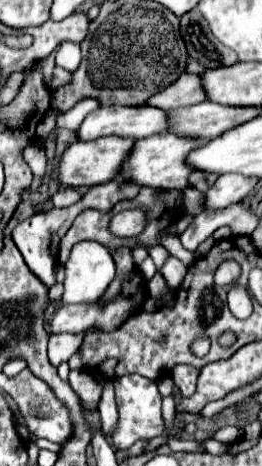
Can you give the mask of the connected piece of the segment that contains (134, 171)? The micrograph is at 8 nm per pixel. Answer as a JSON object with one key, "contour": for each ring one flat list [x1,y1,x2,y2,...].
{"contour":[[151,135,145,139,135,141,133,149,129,151,121,173,117,175,121,181,131,181,139,187,153,187,153,189,185,189,187,187,187,167,183,167,183,155,191,151,195,143,187,143,187,139,175,139,175,135]]}

